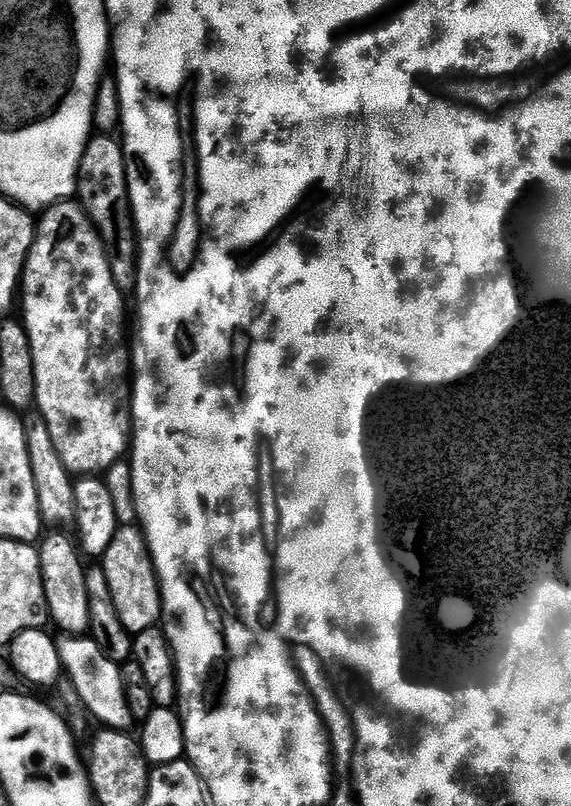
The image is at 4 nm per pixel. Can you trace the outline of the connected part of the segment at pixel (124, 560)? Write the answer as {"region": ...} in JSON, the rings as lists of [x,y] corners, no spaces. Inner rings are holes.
{"region":[[[136,526],[117,527],[110,546],[104,551],[102,567],[106,574],[106,582],[110,586],[110,598],[114,602],[114,610],[118,610],[118,618],[122,626],[130,634],[150,630],[161,623],[164,604],[160,600],[160,579],[156,576],[156,567],[152,555],[148,553],[148,542],[143,531]]]}

